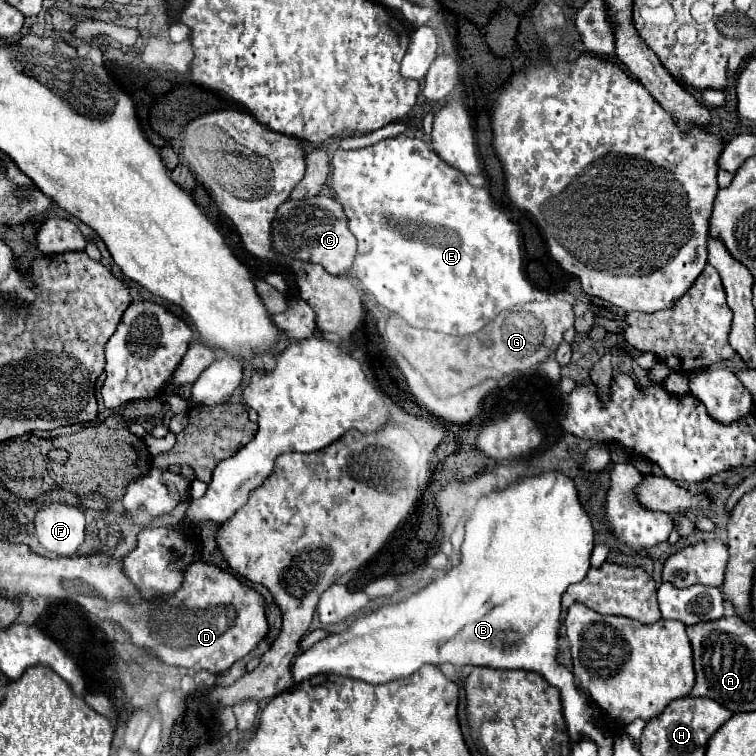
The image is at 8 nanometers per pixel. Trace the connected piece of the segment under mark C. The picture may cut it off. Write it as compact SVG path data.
M316 195L312 199L294 201L288 199L278 207L278 217L272 225L274 247L292 259L304 259L310 263L320 263L332 275L344 275L352 269L352 261L356 255L356 239L348 229L346 215L342 205L326 195Z

